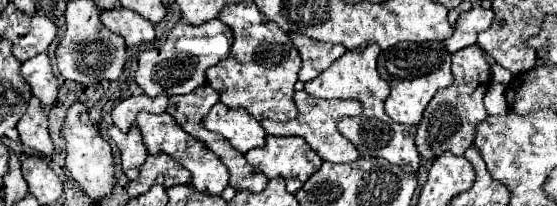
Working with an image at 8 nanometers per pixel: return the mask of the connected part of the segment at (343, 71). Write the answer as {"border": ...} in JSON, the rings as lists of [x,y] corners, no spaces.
{"border":[[[368,44],[360,50],[348,50],[342,58],[338,58],[330,68],[326,68],[318,78],[306,82],[306,92],[316,98],[354,98],[364,106],[364,118],[344,118],[340,122],[340,132],[358,148],[364,158],[384,158],[390,164],[400,166],[406,174],[414,174],[420,168],[420,154],[414,144],[416,126],[396,124],[384,112],[384,100],[390,92],[390,86],[378,76],[376,60],[380,48],[378,44]]]}

